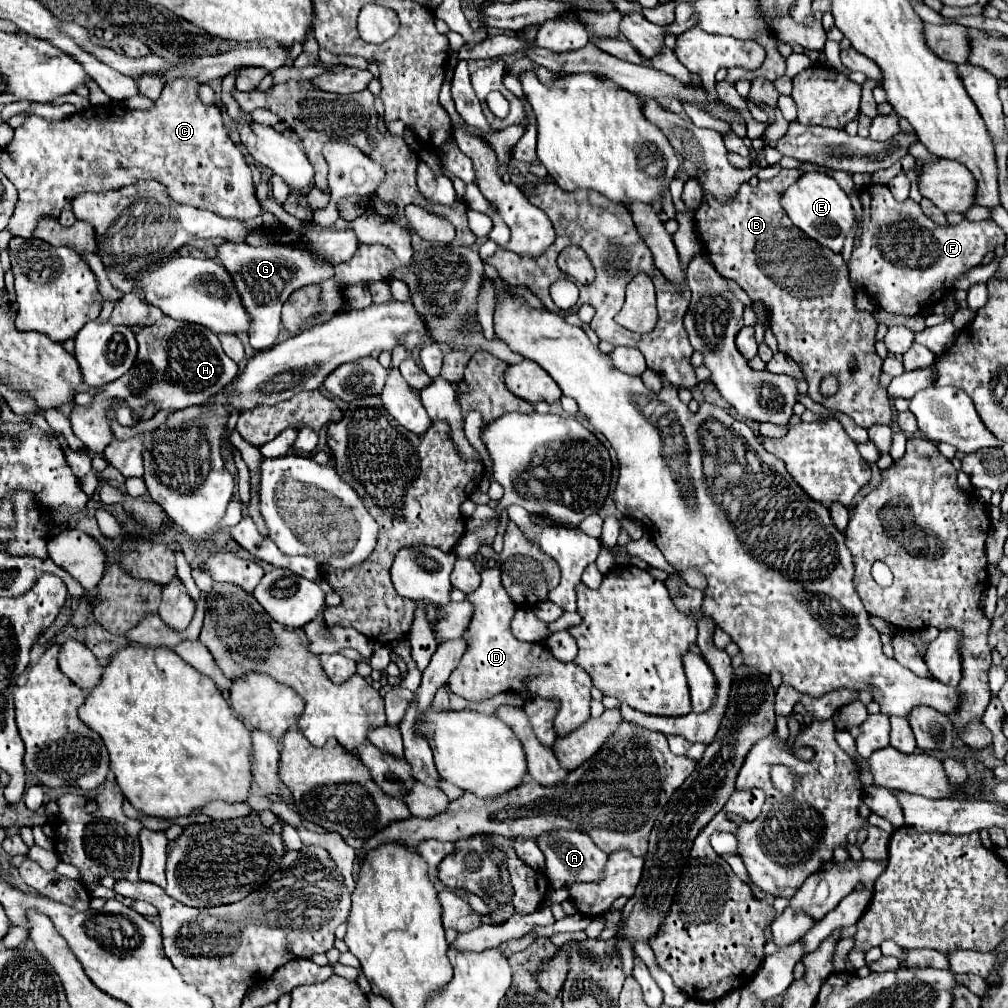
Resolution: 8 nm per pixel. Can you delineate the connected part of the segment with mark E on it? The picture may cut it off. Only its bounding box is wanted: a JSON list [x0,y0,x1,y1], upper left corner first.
[781,171,855,253]

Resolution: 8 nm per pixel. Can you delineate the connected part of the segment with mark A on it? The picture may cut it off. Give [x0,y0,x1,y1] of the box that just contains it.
[537,829,607,889]

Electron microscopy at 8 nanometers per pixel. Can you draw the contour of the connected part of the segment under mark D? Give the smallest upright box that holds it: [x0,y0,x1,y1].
[449,569,591,737]

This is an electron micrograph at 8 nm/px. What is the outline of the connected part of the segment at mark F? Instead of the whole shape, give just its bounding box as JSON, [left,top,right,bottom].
[849,185,1005,315]

